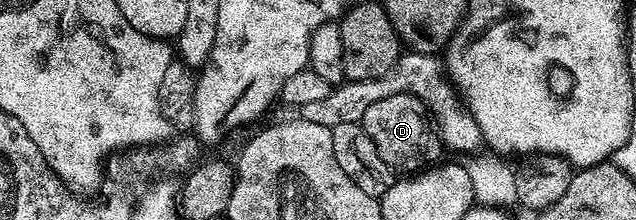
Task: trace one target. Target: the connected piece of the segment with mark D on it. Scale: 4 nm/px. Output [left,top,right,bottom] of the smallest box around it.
[361,93,440,175]

